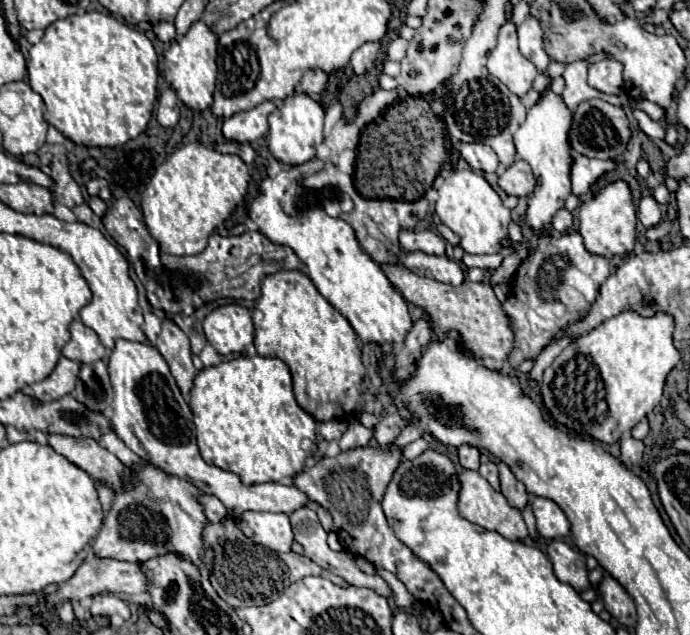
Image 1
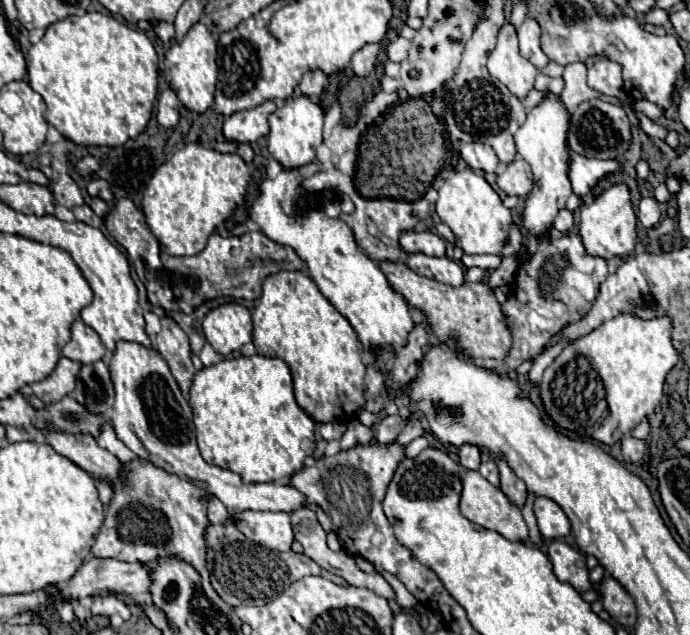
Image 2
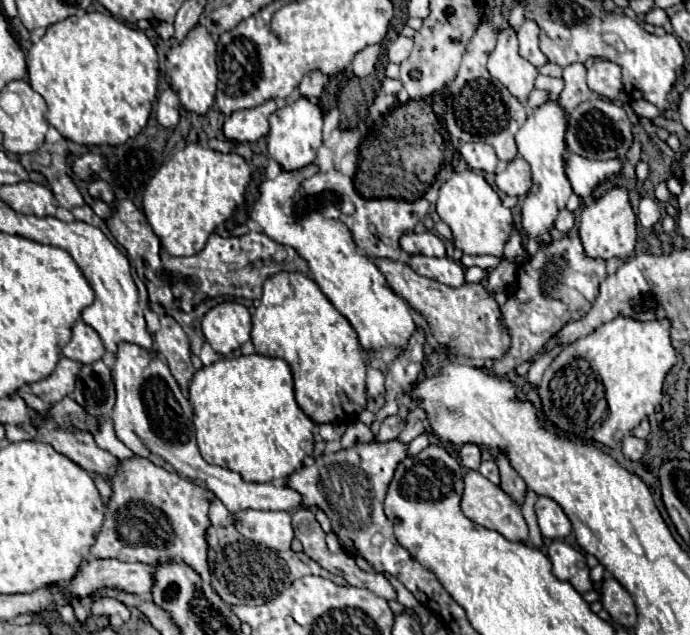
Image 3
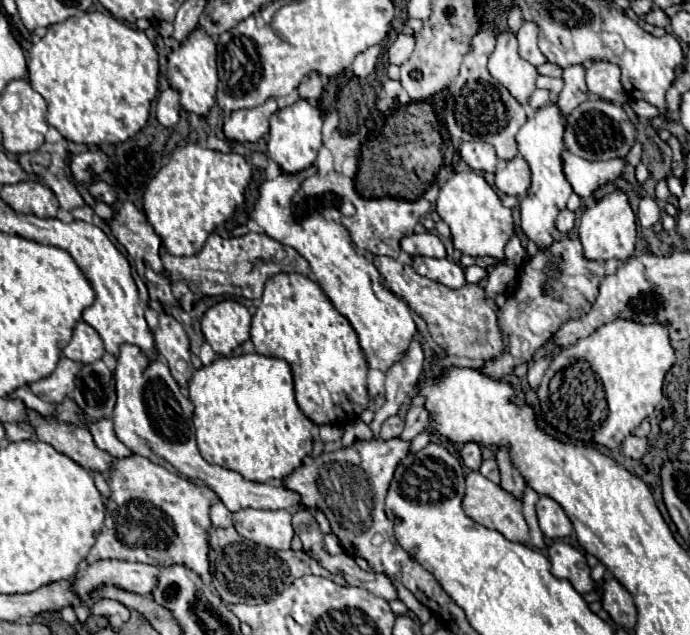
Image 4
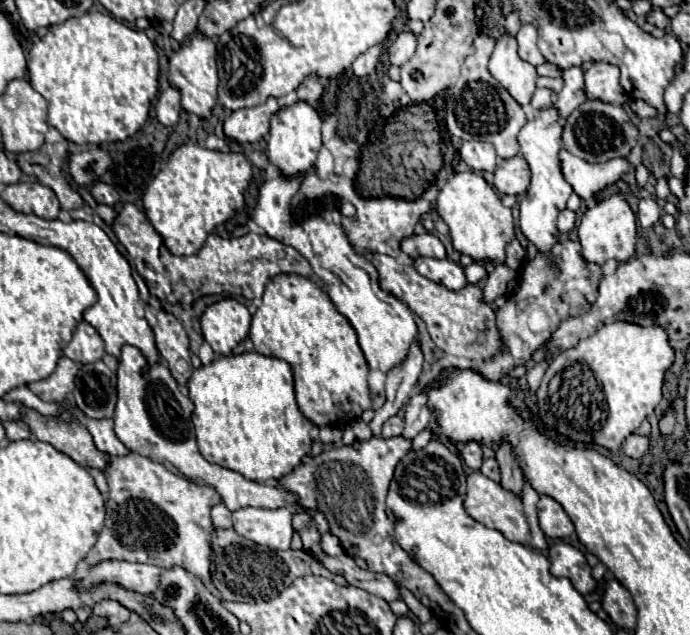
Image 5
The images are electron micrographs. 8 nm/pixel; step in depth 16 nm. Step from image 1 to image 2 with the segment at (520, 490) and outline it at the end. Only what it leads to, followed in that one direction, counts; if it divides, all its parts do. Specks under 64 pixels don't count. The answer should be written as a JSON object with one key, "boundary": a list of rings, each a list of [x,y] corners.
{"boundary":[[[498,458],[498,468],[500,468],[500,488],[502,492],[518,506],[524,506],[526,502],[526,484],[508,468],[508,462],[504,458]]]}

